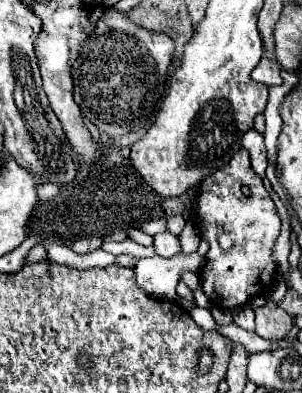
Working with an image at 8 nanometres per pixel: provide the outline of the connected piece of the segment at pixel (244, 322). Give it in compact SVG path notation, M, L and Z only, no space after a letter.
M245 305L235 310L235 324L245 330L254 331L255 316L250 306Z

